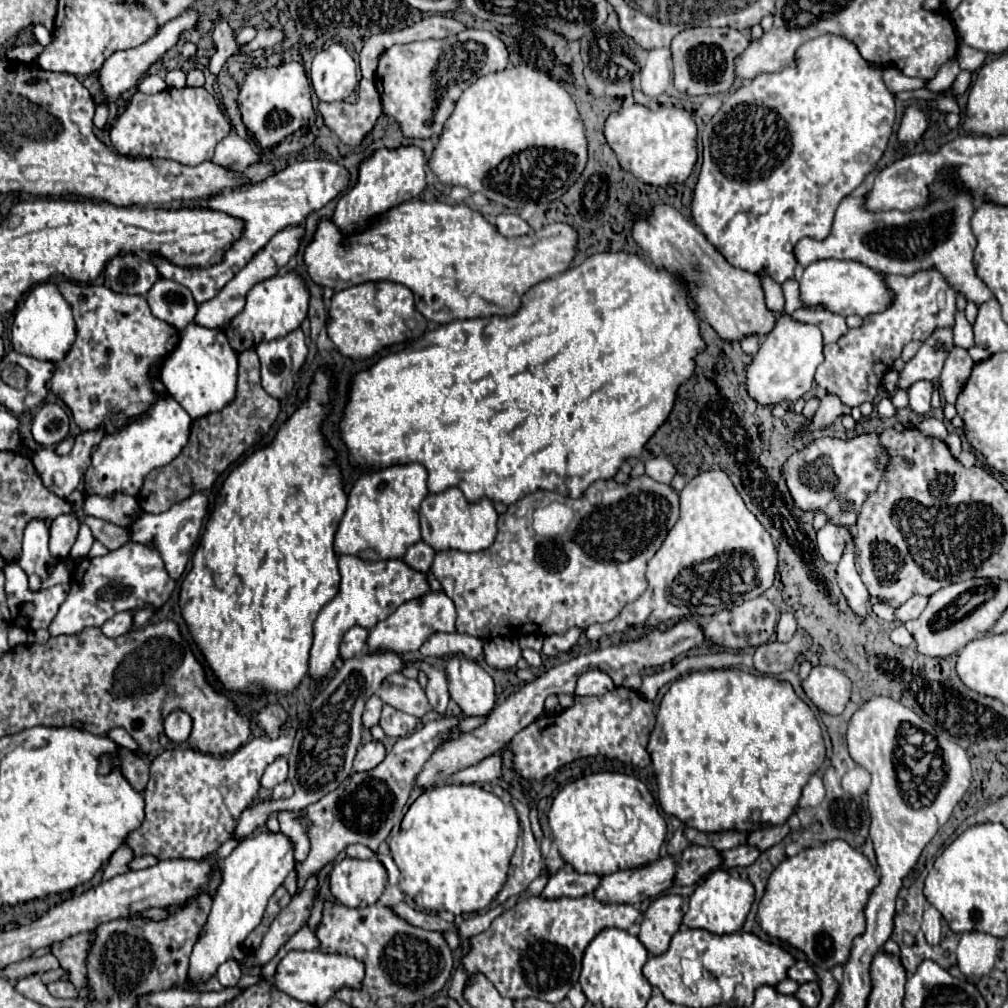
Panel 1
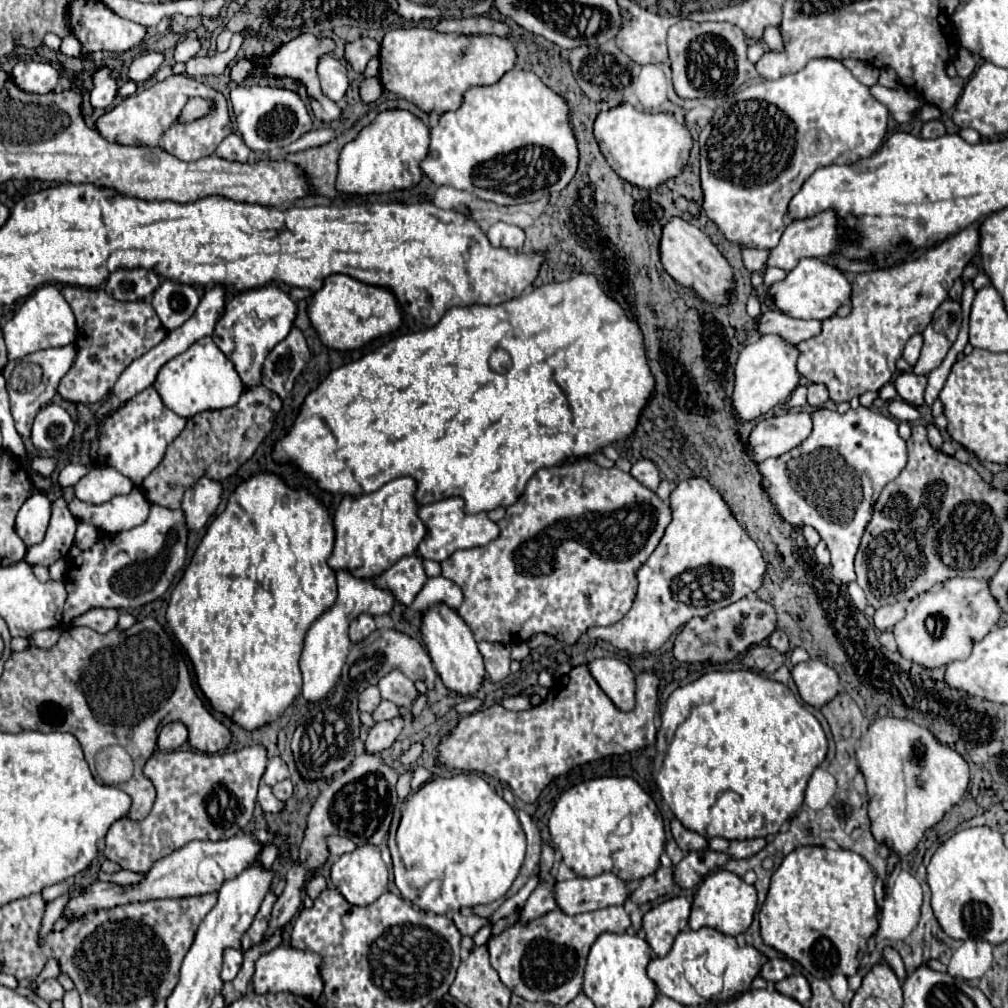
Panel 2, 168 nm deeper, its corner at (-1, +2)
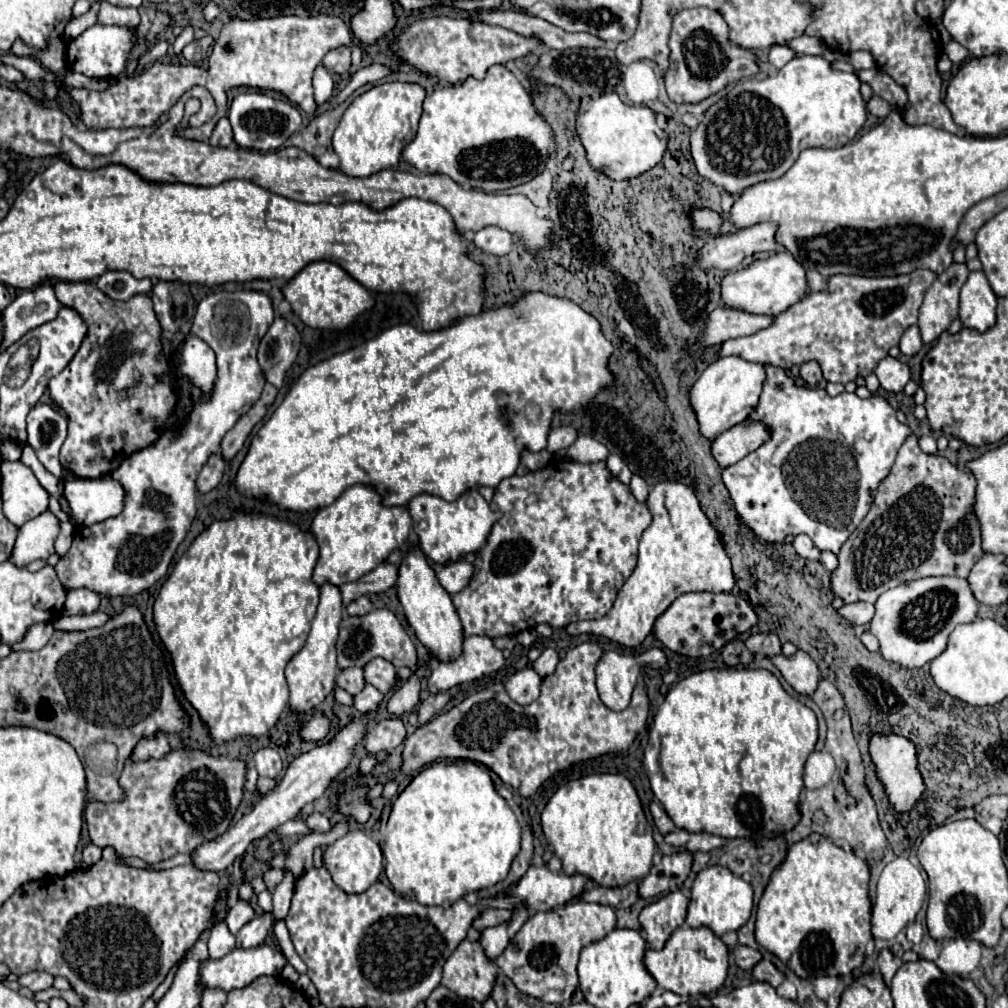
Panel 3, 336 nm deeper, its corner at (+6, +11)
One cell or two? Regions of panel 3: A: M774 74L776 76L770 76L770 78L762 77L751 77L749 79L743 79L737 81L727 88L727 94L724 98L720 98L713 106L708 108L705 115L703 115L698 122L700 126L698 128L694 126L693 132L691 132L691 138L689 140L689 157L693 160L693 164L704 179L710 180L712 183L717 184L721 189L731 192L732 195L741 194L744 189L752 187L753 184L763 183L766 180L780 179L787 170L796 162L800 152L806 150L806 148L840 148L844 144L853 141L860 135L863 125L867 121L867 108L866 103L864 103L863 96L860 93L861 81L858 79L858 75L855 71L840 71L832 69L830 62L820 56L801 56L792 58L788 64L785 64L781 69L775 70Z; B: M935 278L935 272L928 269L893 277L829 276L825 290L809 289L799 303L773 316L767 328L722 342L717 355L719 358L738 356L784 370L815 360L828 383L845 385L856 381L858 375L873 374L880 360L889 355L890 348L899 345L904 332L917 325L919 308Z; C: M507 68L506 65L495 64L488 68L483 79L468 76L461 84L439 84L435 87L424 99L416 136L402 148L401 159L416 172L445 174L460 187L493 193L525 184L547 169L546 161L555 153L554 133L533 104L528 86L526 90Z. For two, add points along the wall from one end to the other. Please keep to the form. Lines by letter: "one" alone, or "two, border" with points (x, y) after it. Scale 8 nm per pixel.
A: one
B: one
C: one

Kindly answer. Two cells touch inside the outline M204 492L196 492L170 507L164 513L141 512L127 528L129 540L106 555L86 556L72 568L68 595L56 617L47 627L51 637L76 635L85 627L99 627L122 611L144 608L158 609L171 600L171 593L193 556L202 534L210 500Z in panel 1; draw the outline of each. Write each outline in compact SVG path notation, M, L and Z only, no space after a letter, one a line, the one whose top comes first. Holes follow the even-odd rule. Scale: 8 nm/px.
M196 492L187 499L170 507L164 513L150 514L141 512L141 516L134 520L127 528L129 540L137 540L137 543L154 544L164 560L168 575L173 580L178 580L186 569L186 564L193 556L193 550L202 534L205 524L205 516L209 514L210 500L204 492Z
M127 540L120 548L108 550L106 555L86 556L72 568L68 595L60 605L56 617L47 627L51 637L58 635L76 635L85 627L99 627L122 611L134 612L144 608L158 609L171 600L175 589L175 580L170 578L164 565L164 560L154 544L137 543L137 540Z

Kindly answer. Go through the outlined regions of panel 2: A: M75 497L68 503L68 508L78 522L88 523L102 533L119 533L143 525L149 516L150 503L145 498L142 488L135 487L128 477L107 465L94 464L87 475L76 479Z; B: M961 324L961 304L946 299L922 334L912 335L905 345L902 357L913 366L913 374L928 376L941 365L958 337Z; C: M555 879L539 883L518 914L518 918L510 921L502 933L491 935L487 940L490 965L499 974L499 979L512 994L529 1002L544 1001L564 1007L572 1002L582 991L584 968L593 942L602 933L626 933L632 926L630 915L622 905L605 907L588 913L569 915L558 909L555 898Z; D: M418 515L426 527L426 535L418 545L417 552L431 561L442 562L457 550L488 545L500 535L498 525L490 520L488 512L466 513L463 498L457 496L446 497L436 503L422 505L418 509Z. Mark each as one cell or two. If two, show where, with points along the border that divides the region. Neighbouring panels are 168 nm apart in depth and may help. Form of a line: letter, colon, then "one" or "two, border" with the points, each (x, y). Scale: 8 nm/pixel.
A: two, border (134, 486), (128, 493), (117, 494), (101, 504), (91, 504), (75, 497)
B: two, border (922, 334), (922, 344), (914, 366)
C: two, border (557, 909), (548, 911), (525, 922), (517, 920)
D: one

